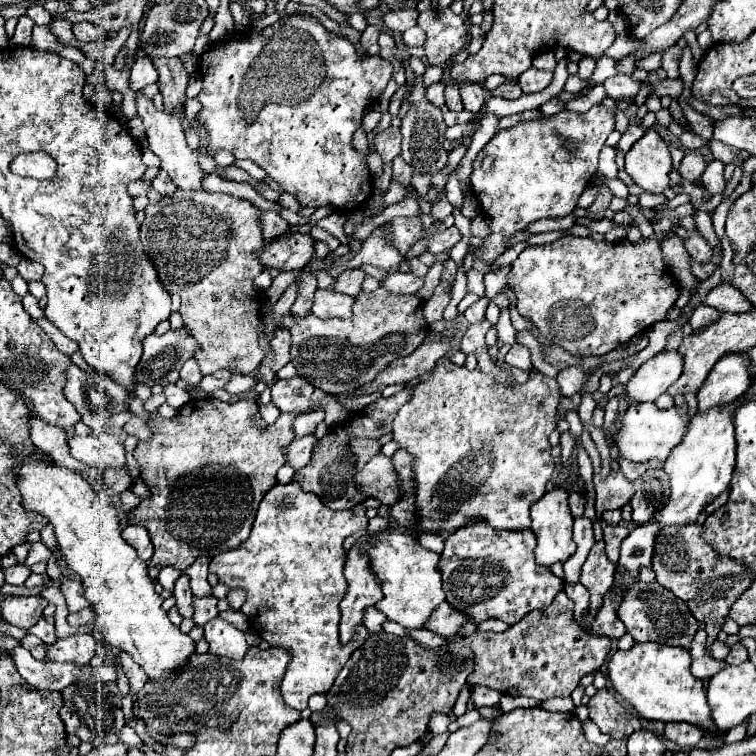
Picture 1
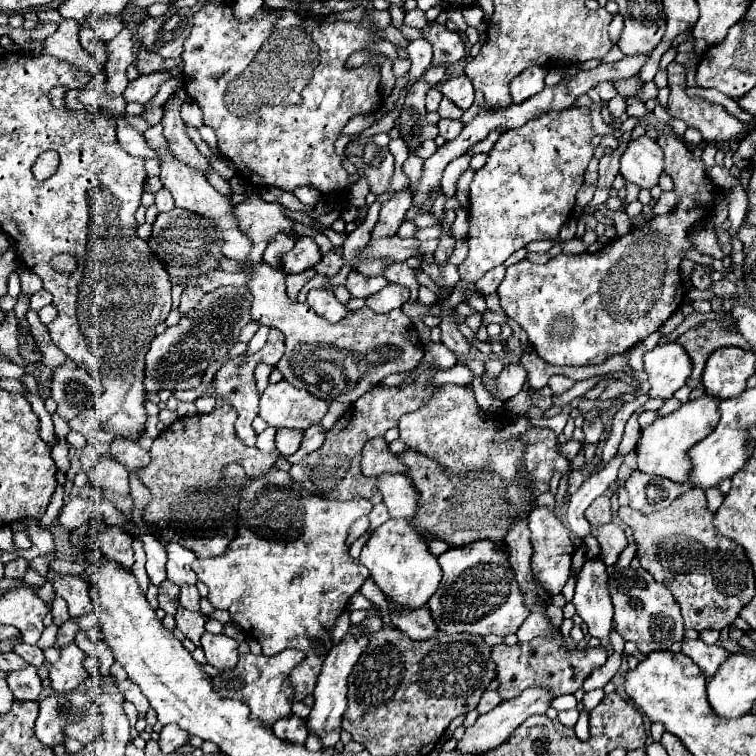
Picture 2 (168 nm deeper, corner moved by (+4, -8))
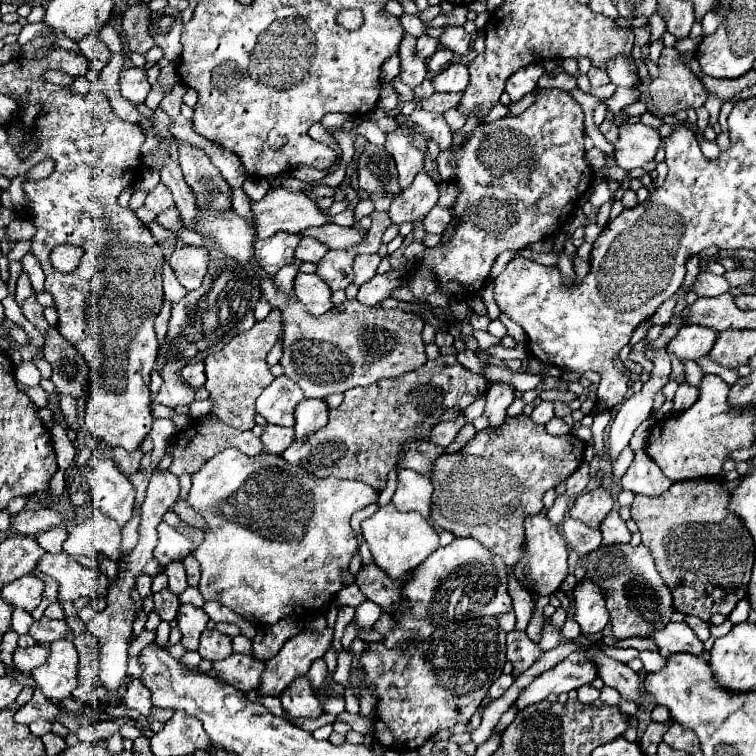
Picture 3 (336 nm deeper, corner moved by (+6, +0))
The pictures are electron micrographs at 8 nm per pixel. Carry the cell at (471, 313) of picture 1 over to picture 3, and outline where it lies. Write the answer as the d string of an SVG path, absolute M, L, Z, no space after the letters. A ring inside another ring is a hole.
M476 330L476 332L474 332L474 338L476 338L480 350L486 350L486 348L492 348L492 346L500 344L500 340L494 338L490 332L478 332L478 330Z

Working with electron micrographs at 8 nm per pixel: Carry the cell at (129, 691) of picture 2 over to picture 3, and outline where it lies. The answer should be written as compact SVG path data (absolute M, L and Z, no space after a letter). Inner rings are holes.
M134 680L130 682L128 686L128 692L122 700L128 708L132 710L138 710L144 718L150 716L150 710L152 710L152 702L150 702L150 694L148 694L148 688L140 682L140 680Z

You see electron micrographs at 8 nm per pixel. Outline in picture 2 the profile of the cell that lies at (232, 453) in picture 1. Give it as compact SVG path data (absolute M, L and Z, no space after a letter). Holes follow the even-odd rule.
M224 404L222 408L214 408L210 414L178 418L154 438L150 448L152 460L146 468L138 470L138 476L152 494L152 500L144 508L144 522L156 530L164 546L170 542L184 542L184 546L190 544L190 550L200 558L222 556L236 536L236 512L242 492L224 482L224 478L220 480L220 472L228 464L236 462L244 468L246 478L260 478L280 458L276 450L262 452L244 446L234 432L234 418L236 410L230 404ZM198 540L210 540L212 546L198 544Z

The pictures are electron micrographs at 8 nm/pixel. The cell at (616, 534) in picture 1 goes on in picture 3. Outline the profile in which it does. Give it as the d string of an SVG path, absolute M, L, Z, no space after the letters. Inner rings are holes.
M618 510L608 512L608 516L600 524L600 532L602 532L602 544L630 542L630 532L626 528L626 522L618 516Z

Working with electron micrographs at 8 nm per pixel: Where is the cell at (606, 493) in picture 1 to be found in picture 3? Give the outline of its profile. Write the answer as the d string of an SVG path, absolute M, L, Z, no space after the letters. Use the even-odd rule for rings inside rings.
M594 488L592 492L584 492L576 498L574 506L570 508L570 516L584 522L586 526L598 528L602 524L602 520L606 518L606 514L612 510L614 498L606 488Z

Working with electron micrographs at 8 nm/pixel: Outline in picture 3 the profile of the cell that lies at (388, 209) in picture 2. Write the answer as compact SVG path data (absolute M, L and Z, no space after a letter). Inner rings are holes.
M402 126L386 134L386 148L396 160L400 174L400 188L406 190L412 184L414 176L424 168L426 154L412 144L412 130Z

